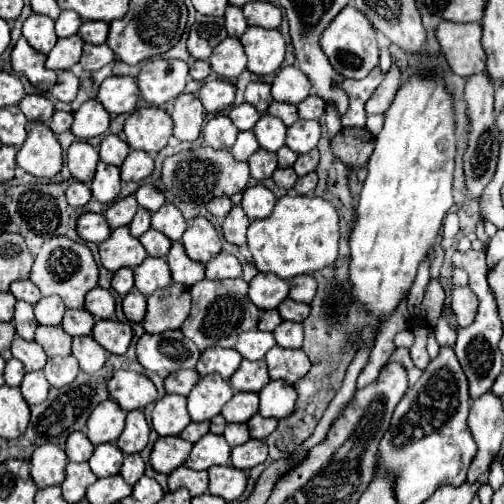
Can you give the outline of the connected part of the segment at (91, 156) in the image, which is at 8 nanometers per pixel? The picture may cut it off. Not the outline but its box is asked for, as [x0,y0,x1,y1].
[67,140,99,184]

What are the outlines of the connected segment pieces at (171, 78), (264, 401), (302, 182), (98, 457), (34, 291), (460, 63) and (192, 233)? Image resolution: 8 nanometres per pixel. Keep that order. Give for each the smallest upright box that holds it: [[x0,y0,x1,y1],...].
[[137,58,187,106],[259,382,297,418],[295,172,317,194],[89,444,125,478],[11,280,41,304],[435,20,485,76],[183,218,221,264]]

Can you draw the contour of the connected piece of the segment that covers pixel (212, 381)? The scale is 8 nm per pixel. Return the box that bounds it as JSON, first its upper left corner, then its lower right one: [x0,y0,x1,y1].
[187,374,233,422]

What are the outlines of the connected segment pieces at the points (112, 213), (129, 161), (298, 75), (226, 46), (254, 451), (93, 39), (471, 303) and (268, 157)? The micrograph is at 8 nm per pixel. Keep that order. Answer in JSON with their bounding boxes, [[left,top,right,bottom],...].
[[105,196,139,230],[121,150,153,182],[271,66,311,104],[209,38,247,80],[231,438,267,470],[79,22,109,44],[451,286,477,326],[247,150,277,180]]

